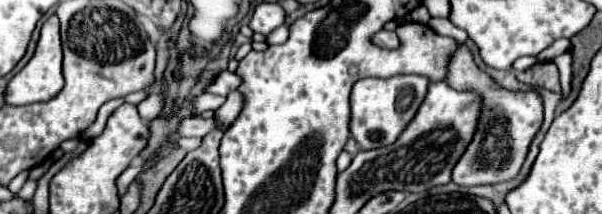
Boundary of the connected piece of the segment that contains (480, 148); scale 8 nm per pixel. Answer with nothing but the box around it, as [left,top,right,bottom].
[447,45,543,185]

